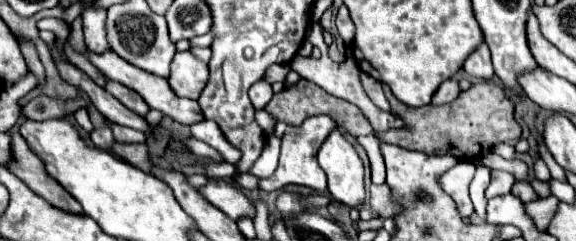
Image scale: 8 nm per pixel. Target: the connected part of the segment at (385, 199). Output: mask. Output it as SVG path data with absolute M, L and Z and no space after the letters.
M387 184L381 186L371 186L371 208L381 216L381 218L391 218L391 214L397 214L397 206L391 202L391 190Z

